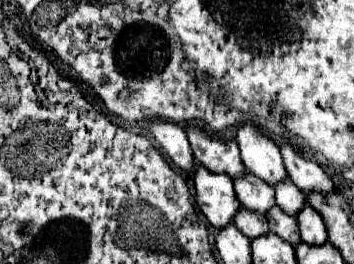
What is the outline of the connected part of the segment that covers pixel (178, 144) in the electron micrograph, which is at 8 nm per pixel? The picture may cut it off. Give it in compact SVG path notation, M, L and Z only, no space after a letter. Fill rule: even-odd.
M152 123L150 133L154 135L156 143L168 153L172 163L178 169L184 169L188 173L196 171L194 165L194 153L190 147L190 141L186 137L186 131L180 125L174 123Z

